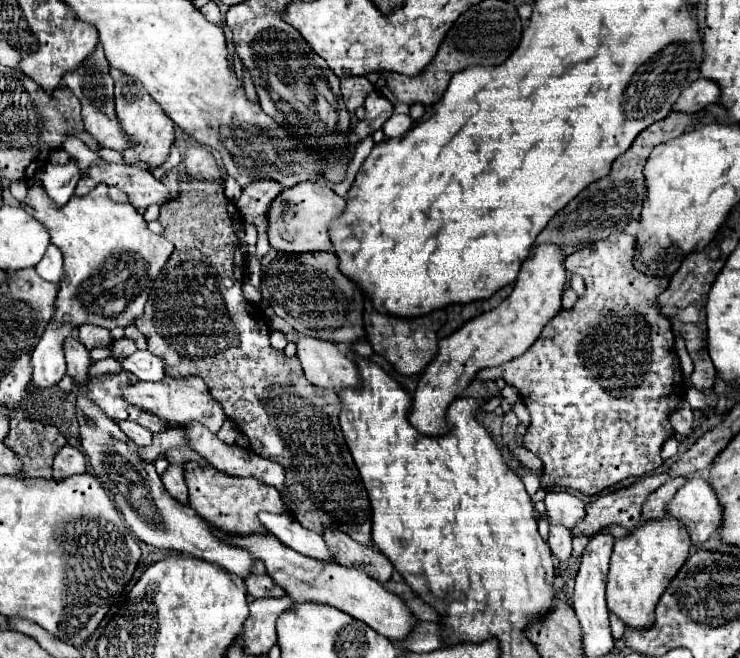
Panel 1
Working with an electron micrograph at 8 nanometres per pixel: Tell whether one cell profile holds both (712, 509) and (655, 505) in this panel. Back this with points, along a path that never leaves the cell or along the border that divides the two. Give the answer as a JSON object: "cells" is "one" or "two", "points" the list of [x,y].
{"cells":"two","points":[[668,516],[666,508],[669,501],[687,483],[688,478]]}

